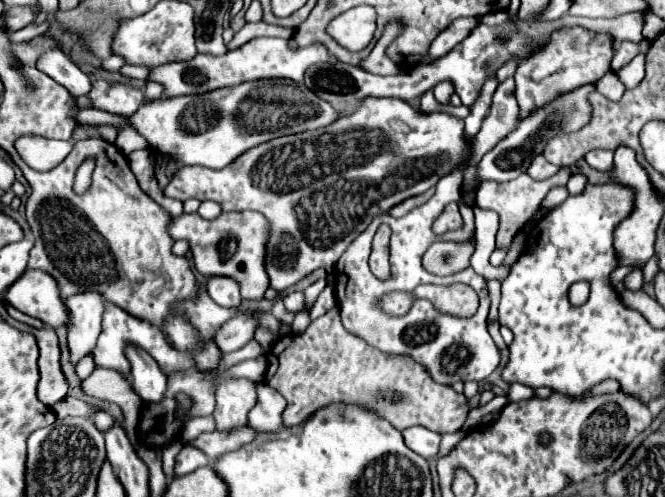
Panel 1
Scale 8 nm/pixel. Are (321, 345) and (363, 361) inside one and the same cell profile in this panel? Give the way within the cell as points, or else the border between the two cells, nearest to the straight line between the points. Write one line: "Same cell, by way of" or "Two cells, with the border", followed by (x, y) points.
Same cell, by way of (346, 346)

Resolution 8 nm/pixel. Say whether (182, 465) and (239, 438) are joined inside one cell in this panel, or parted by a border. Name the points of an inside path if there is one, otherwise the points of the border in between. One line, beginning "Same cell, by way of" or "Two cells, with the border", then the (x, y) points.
Two cells, with the border (187, 443), (188, 445), (190, 445), (190, 447), (198, 448), (198, 451), (204, 452), (208, 456), (208, 459), (210, 460), (211, 464)

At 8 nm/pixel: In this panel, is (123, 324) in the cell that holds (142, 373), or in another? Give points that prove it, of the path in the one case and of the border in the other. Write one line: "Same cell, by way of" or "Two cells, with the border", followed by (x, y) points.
Two cells, with the border (132, 348), (142, 348), (142, 351), (145, 351), (146, 355), (151, 356), (157, 362), (158, 367), (168, 375)

